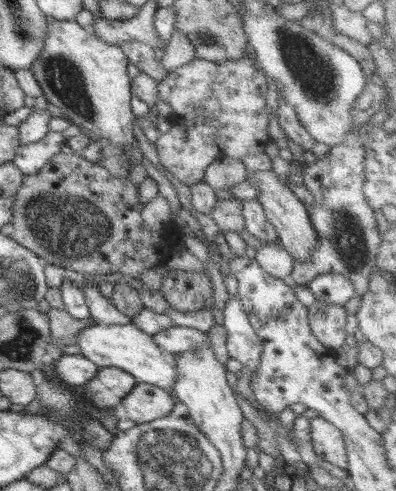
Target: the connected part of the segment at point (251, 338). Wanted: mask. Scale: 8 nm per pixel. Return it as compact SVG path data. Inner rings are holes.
M229 295L222 313L229 357L247 366L251 372L257 372L262 343L253 330L238 295Z

